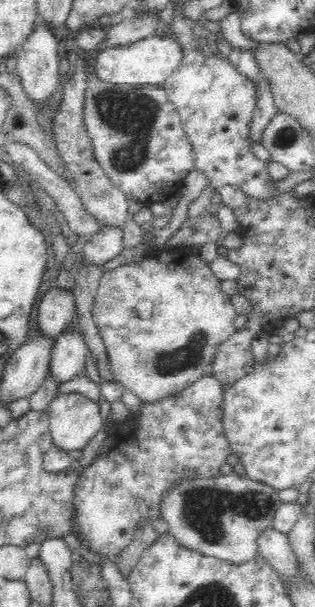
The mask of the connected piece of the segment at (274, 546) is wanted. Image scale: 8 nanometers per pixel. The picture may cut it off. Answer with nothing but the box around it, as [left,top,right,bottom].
[257,524,295,578]

